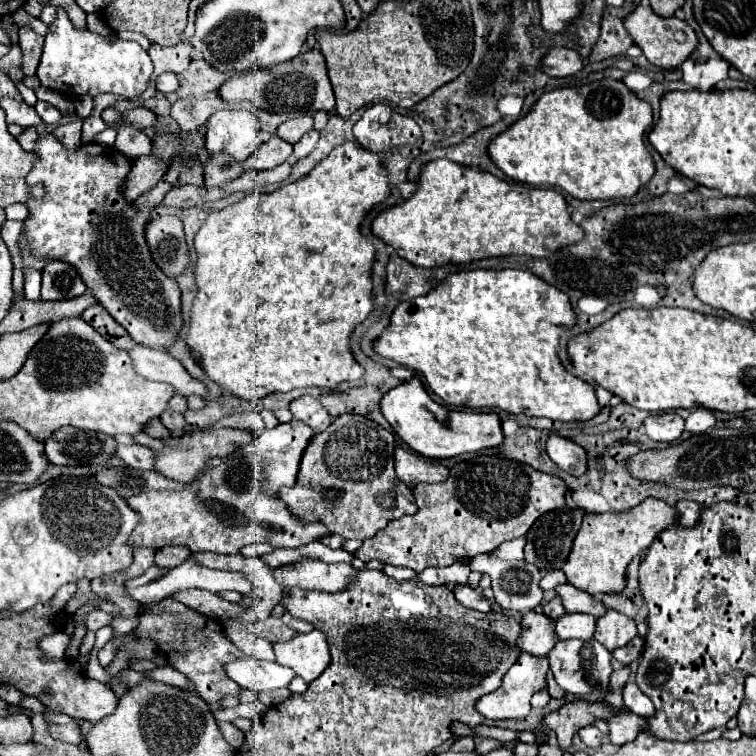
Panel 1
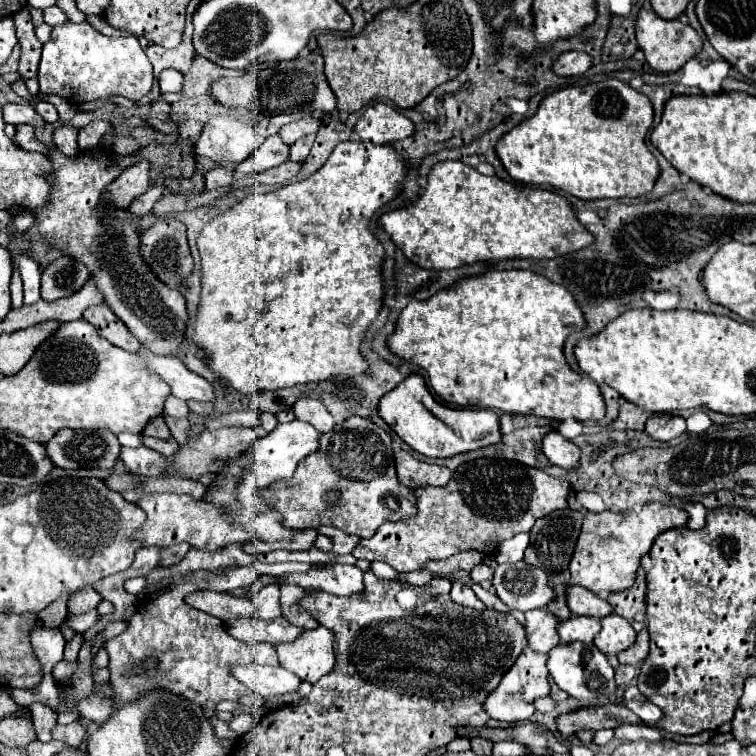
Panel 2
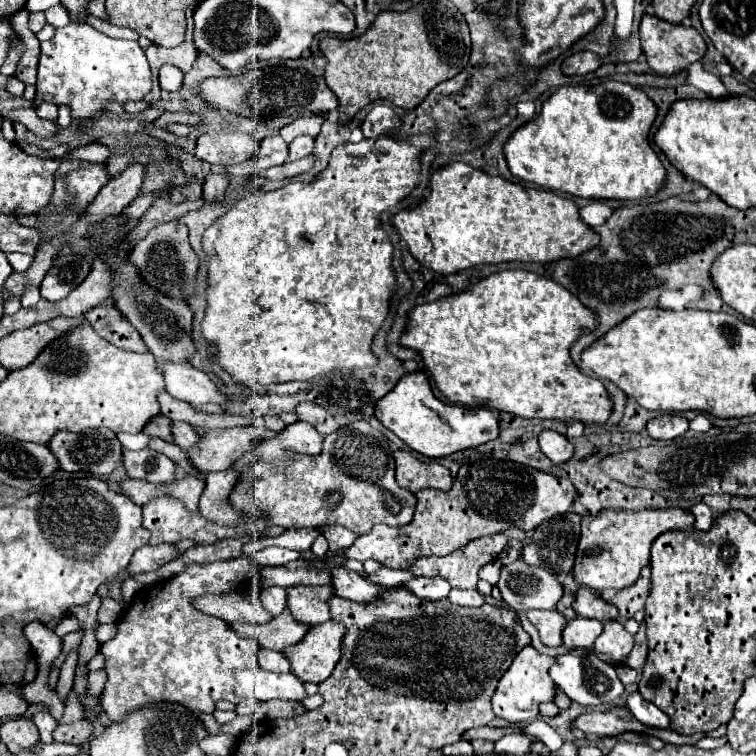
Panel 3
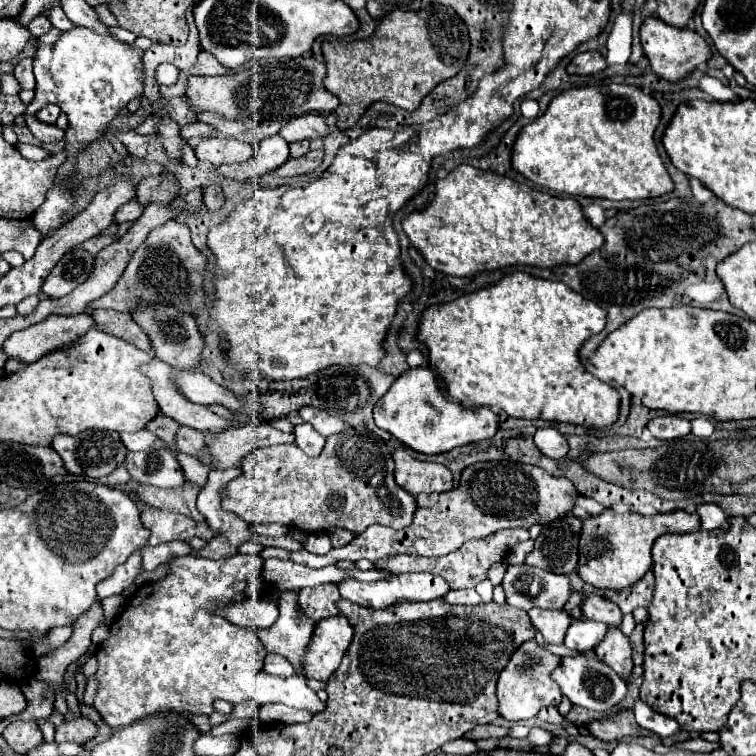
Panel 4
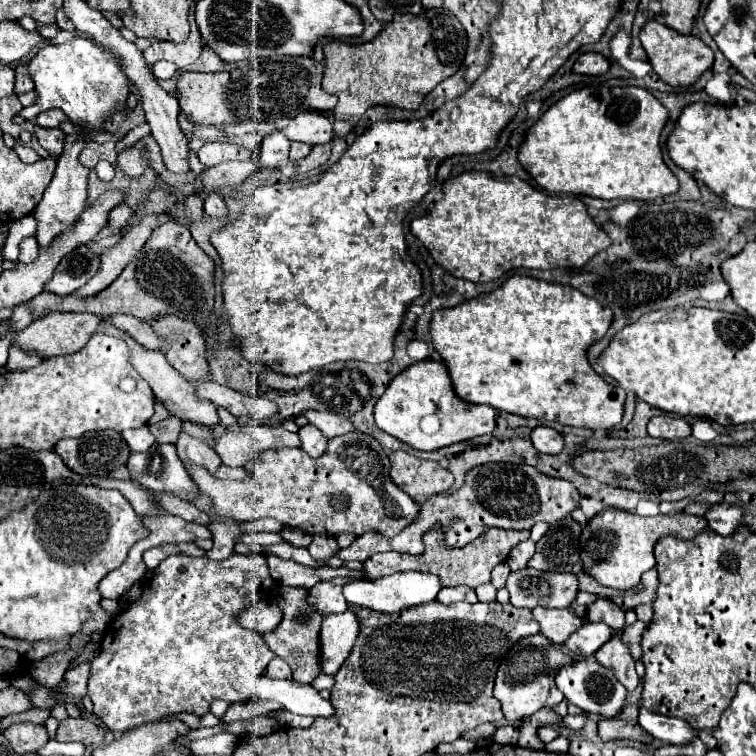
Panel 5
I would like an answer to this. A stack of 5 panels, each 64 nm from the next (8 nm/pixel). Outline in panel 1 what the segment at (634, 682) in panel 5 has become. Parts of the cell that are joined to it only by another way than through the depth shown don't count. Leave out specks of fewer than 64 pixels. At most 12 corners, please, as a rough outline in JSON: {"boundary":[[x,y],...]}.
{"boundary":[[616,610],[598,618],[594,638],[610,652],[636,636],[636,622]]}

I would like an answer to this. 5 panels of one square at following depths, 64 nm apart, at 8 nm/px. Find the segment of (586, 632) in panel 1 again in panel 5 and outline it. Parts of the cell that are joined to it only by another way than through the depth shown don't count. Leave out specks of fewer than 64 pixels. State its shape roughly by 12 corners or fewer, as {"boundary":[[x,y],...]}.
{"boundary":[[586,622],[566,640],[566,648],[592,656],[614,636],[606,624]]}

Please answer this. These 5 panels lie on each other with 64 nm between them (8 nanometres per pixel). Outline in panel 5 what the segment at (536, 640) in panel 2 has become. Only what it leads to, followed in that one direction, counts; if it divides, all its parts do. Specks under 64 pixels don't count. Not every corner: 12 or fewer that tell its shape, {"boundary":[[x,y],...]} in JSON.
{"boundary":[[534,608],[540,632],[554,644],[584,624],[572,610]]}

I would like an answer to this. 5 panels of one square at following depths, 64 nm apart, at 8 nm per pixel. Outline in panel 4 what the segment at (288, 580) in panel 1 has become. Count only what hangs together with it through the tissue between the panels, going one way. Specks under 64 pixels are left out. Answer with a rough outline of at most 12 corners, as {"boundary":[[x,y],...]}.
{"boundary":[[428,572],[378,582],[346,578],[342,598],[376,610],[442,598],[448,584]]}

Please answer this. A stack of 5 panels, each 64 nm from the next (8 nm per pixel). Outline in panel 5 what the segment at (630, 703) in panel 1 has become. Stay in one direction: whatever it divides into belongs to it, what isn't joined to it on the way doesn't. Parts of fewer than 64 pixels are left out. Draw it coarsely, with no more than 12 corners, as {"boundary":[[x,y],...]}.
{"boundary":[[640,708],[640,726],[664,744],[690,744],[696,730],[680,718]]}

